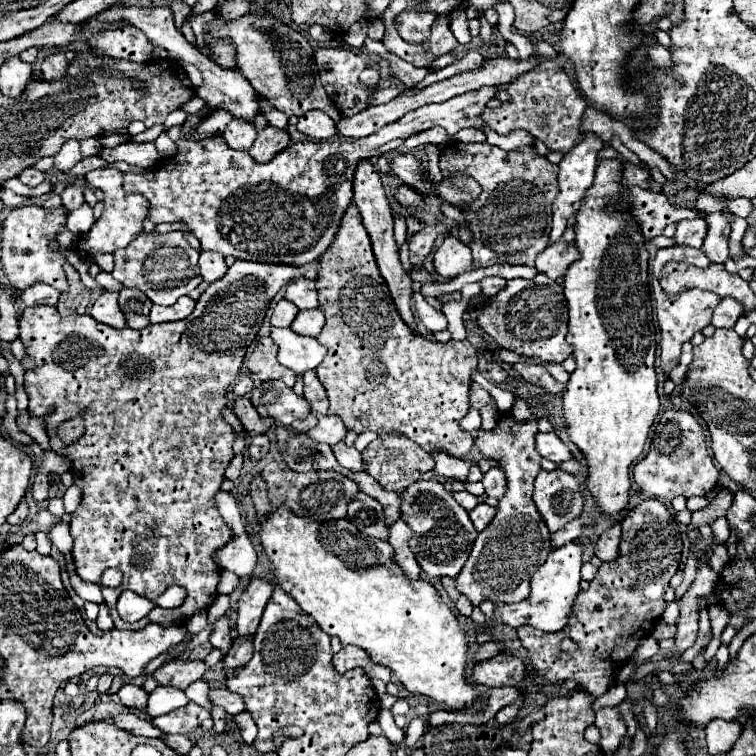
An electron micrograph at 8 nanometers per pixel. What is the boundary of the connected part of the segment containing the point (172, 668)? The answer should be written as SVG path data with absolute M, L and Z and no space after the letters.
M172 659L154 671L154 679L160 685L172 685L178 689L186 689L192 681L202 679L208 669L210 667L206 665L206 661L200 661L200 659L196 659L196 661Z

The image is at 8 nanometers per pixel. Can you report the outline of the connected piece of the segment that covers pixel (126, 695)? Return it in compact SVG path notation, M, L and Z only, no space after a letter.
M132 683L122 685L120 691L118 691L118 697L126 707L136 707L136 709L144 709L146 707L146 699L148 699L146 691L142 687L132 685Z

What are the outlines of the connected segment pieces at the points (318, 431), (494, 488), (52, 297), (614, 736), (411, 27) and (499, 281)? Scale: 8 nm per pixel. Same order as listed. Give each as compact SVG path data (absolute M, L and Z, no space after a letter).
M318 415L318 424L314 429L308 431L308 437L316 443L328 443L328 445L336 445L338 441L344 439L346 429L344 429L343 421L337 415Z
M492 467L488 473L484 473L482 483L484 483L486 495L490 495L490 497L500 499L506 493L506 477L504 477L502 467Z
M34 283L32 287L28 287L20 295L20 299L24 301L26 307L32 307L32 305L52 305L52 307L56 307L58 297L60 297L60 291L56 291L54 287L46 285L46 283Z
M614 707L600 709L596 713L594 725L600 729L600 748L606 755L614 755L622 737L626 735L626 725L620 721L618 711Z
M402 11L394 23L402 39L416 43L416 41L426 41L430 35L430 27L434 23L436 15L434 13L424 13L424 11Z
M486 277L480 281L482 295L486 295L486 297L494 297L500 289L504 289L504 285L506 285L506 279L502 279L502 277Z

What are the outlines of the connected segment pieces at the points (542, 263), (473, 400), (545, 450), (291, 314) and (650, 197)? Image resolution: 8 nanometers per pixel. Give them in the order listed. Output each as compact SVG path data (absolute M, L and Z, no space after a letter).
M556 241L552 245L548 245L538 257L536 257L536 269L544 275L548 275L554 281L560 281L564 277L566 267L576 261L580 257L580 253L576 251L576 247L572 243L566 241Z
M472 383L472 387L470 387L470 405L472 405L474 409L480 409L480 407L488 405L490 401L492 401L490 393L484 391L478 383Z
M538 433L536 435L536 451L554 463L572 459L570 449L566 447L566 443L560 441L560 437L556 433Z
M280 299L280 301L276 303L276 307L274 307L270 325L272 325L272 327L290 327L290 323L296 319L296 315L298 315L298 309L296 309L290 301Z
M632 187L626 193L626 201L632 205L634 217L640 223L646 239L652 239L656 247L668 247L676 243L674 239L662 235L666 225L678 223L682 219L694 219L700 215L696 209L684 209L684 207L676 209L664 193L652 193L640 187Z

